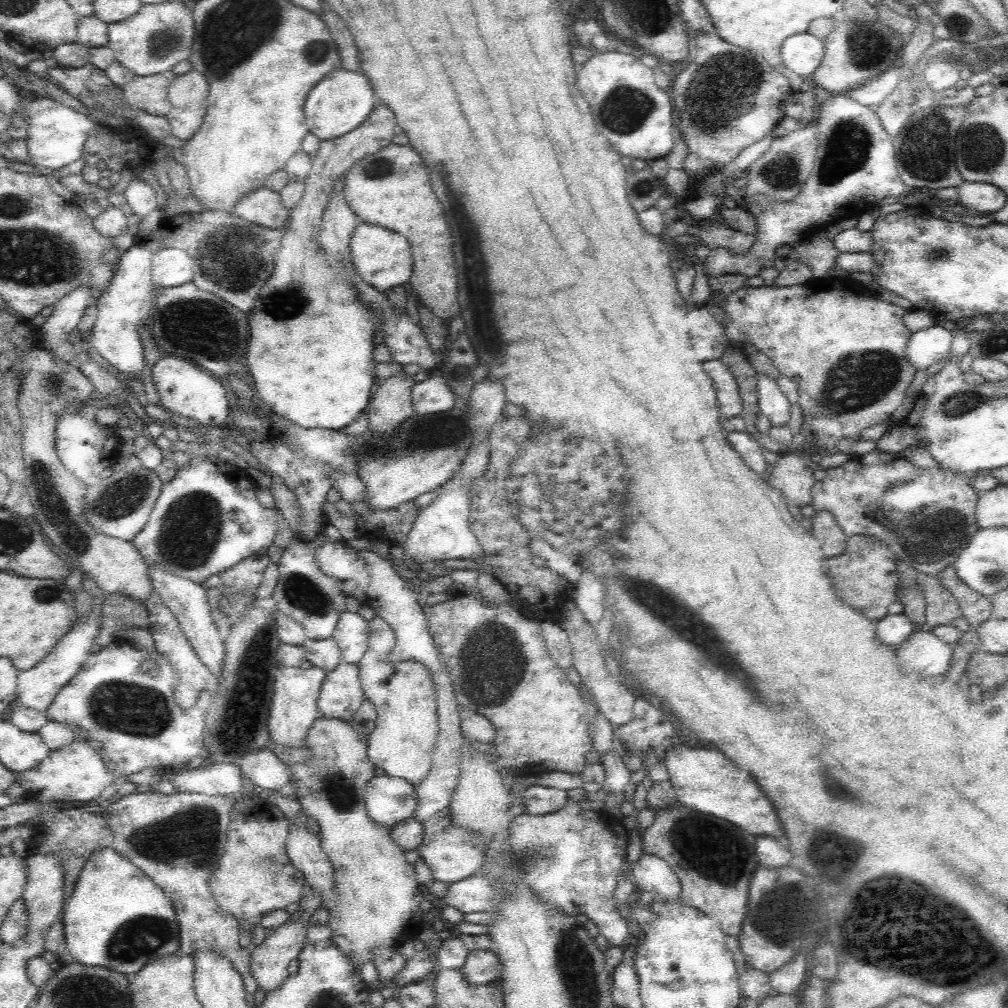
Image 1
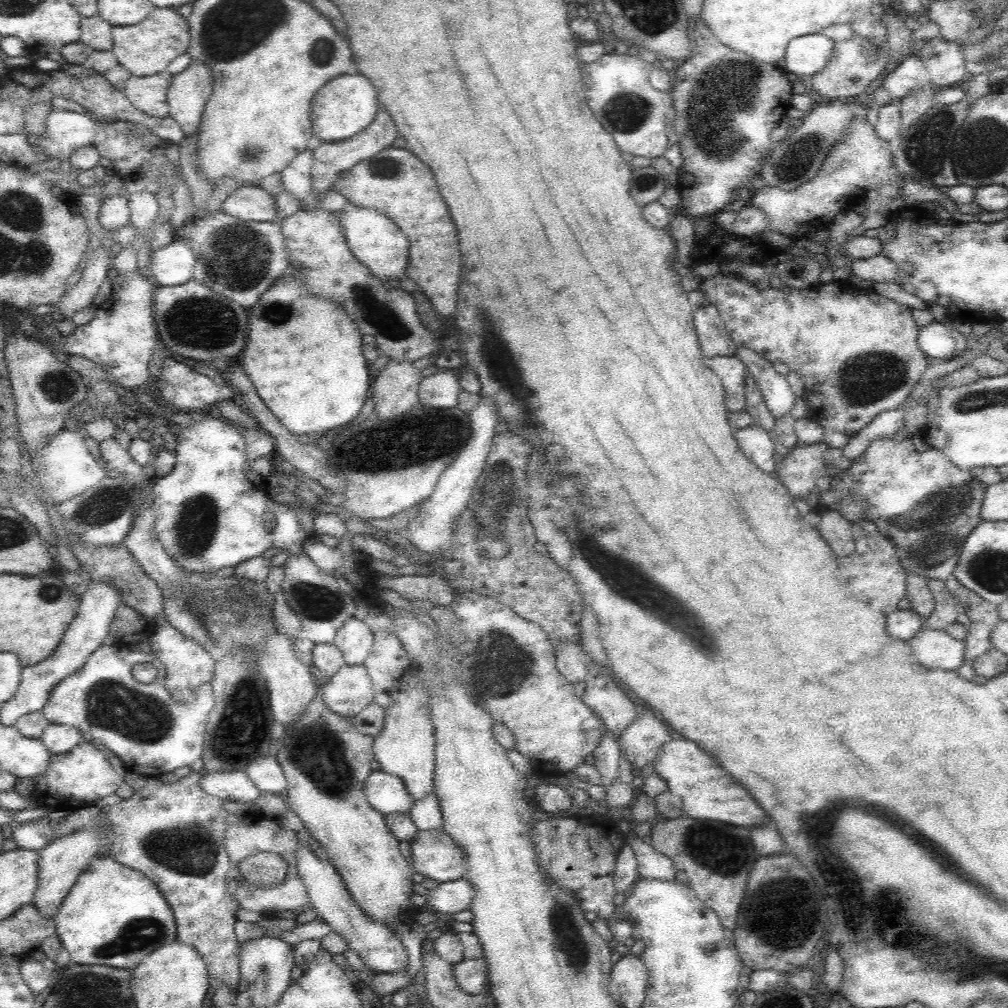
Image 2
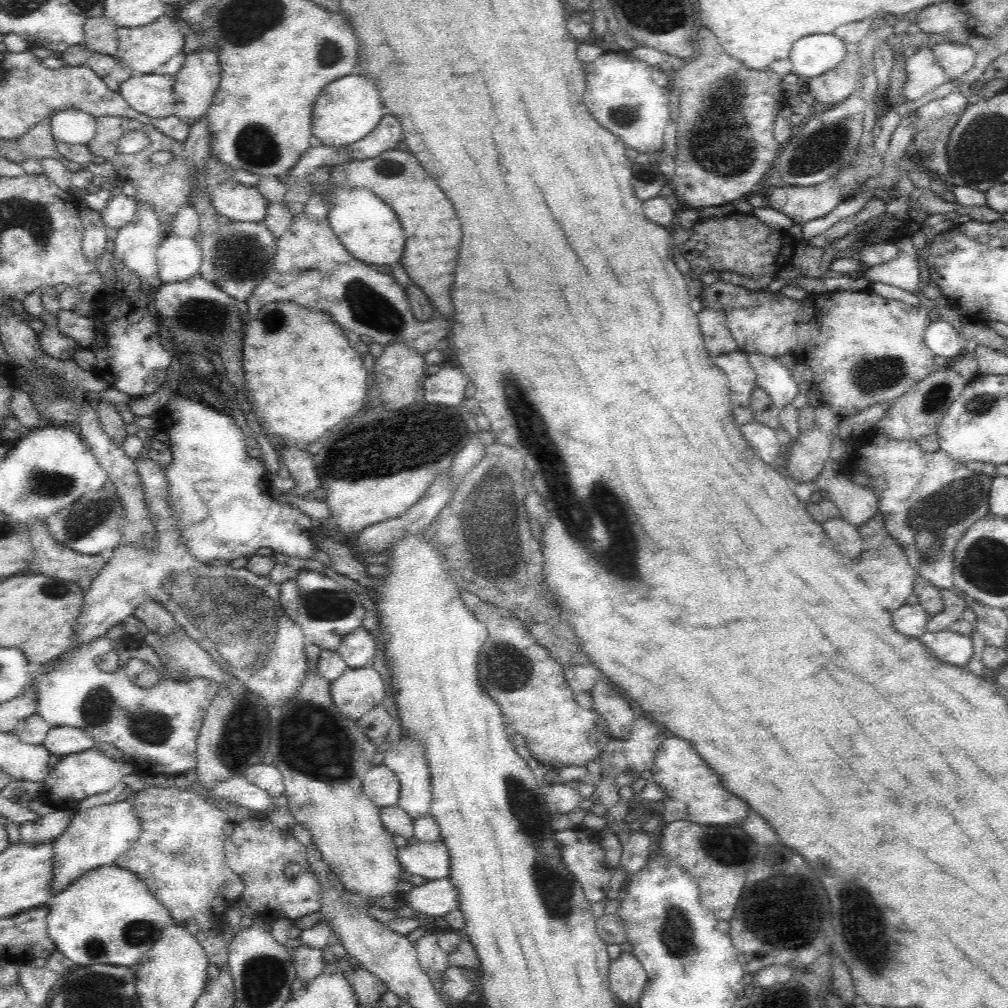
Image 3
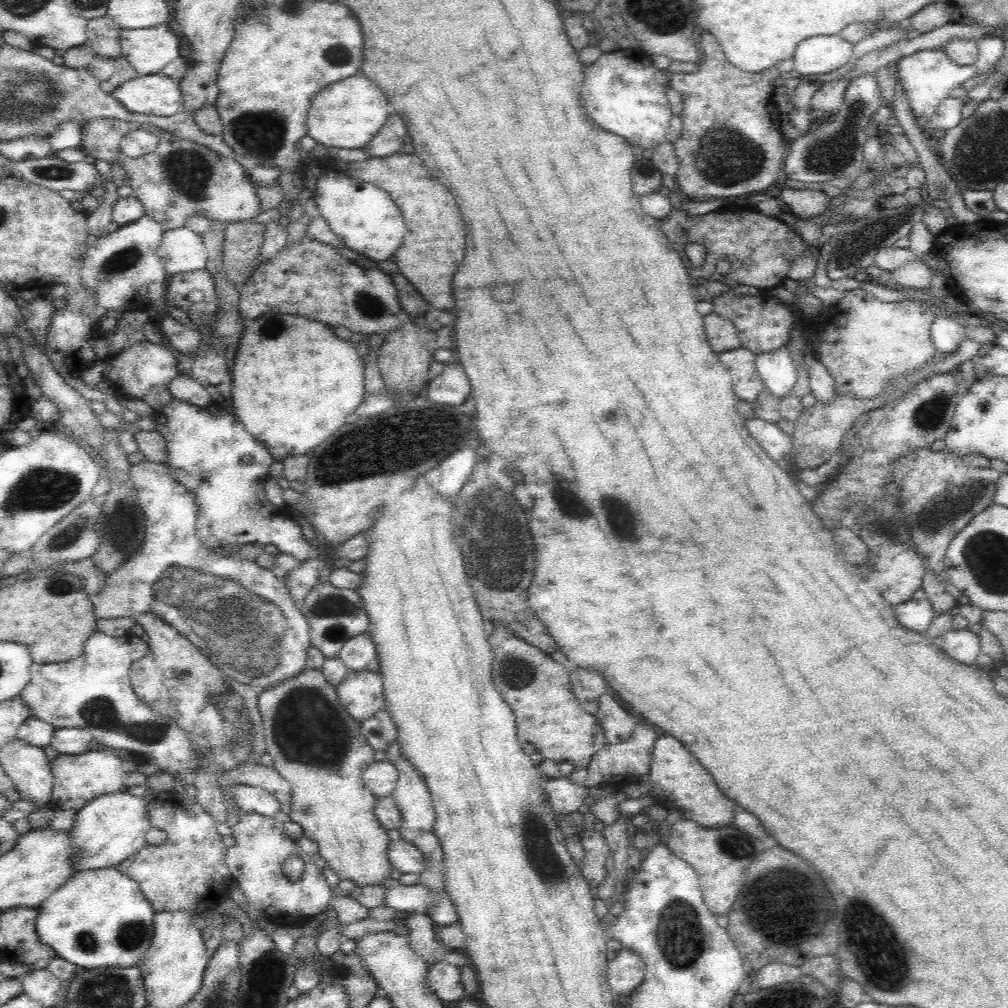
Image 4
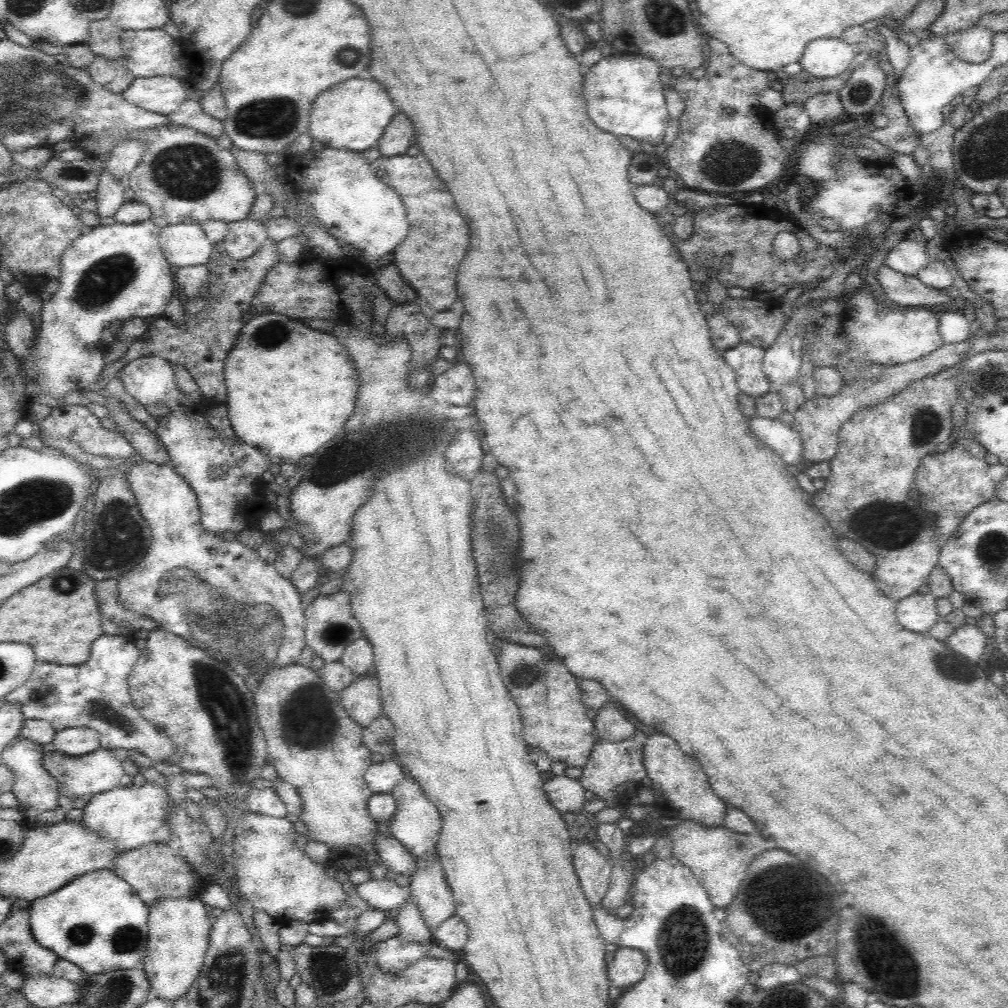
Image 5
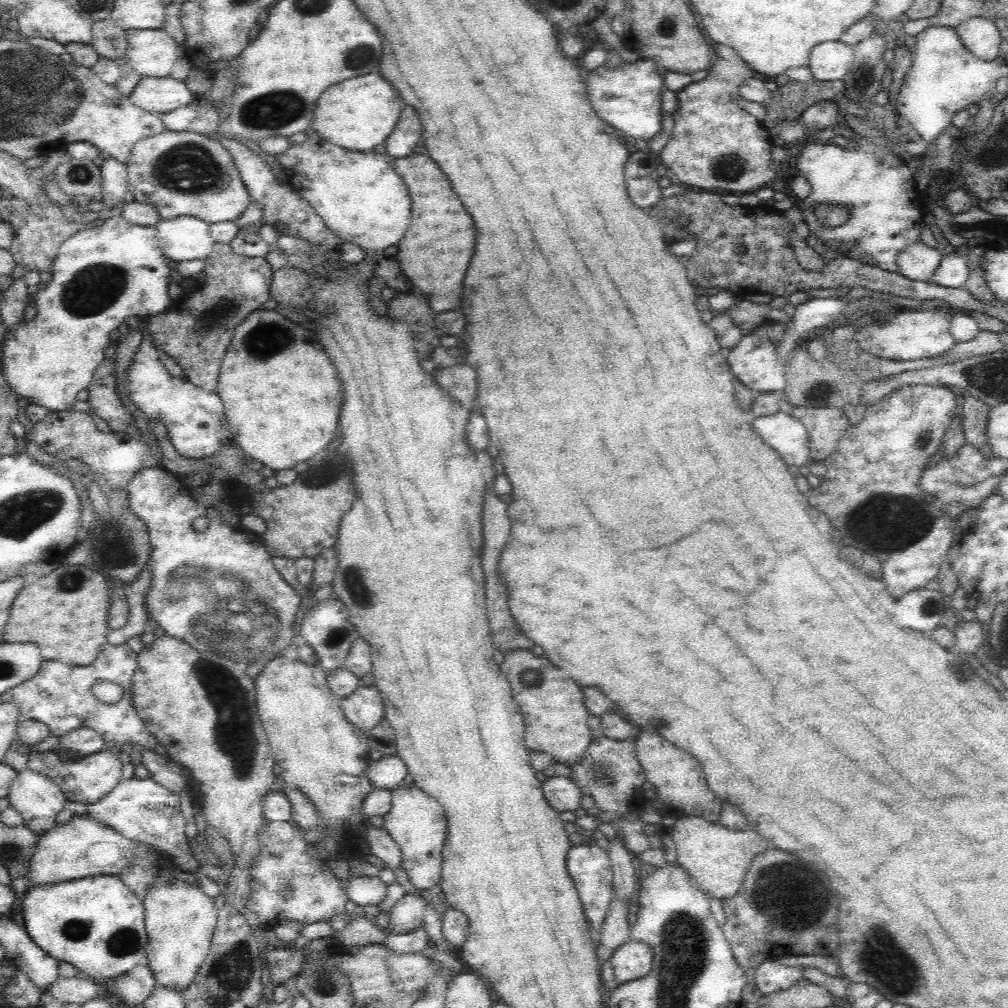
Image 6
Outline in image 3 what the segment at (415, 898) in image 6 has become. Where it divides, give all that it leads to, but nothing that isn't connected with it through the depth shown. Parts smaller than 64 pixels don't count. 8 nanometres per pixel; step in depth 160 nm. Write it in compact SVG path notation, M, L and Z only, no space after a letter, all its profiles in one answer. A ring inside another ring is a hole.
M428 933L414 942L419 965L436 985L444 976L444 970L450 967L448 952L442 950L437 942L437 935Z

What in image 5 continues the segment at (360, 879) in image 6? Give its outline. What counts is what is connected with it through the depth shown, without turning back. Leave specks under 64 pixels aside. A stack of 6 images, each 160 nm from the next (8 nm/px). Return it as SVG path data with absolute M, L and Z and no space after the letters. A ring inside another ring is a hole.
M369 879L356 886L356 893L368 903L370 908L382 910L392 910L398 908L406 902L412 900L410 889L398 886L394 879Z

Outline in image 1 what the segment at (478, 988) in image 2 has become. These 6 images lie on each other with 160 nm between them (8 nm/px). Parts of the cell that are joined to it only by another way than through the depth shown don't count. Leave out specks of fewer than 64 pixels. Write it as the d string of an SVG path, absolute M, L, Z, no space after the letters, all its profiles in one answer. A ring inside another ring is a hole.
M474 950L461 968L462 976L470 984L488 984L499 979L502 965L492 950Z

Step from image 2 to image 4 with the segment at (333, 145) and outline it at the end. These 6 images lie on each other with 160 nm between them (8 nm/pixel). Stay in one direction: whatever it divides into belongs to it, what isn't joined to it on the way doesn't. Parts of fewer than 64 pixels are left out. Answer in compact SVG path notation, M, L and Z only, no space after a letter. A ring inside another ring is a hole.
M390 114L384 123L384 126L372 137L372 140L364 146L364 150L370 157L390 156L400 151L404 142L406 142L406 126L398 114Z

